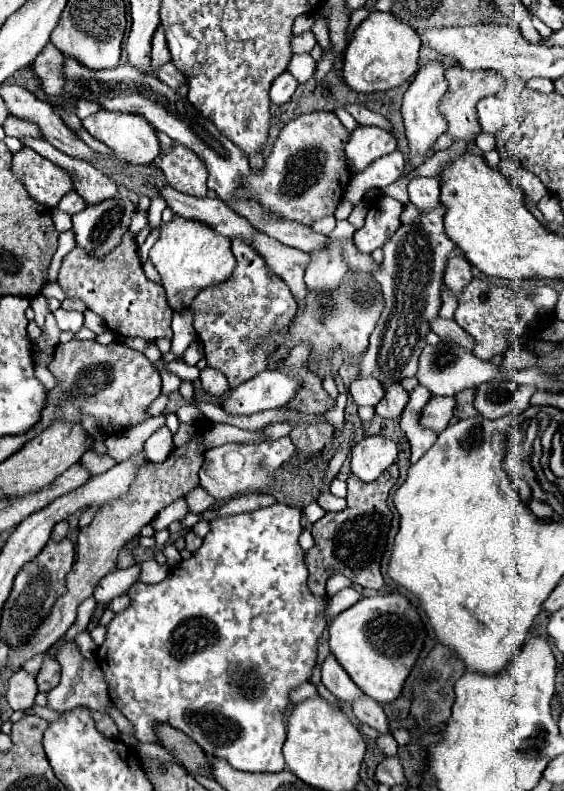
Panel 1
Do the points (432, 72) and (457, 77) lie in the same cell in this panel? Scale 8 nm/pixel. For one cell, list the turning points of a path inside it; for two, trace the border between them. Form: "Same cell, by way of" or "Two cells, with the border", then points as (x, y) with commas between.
Two cells, with the border (445, 70), (444, 74), (447, 83), (449, 84), (449, 91), (447, 91), (445, 99), (442, 100), (441, 111), (447, 120), (447, 132)

